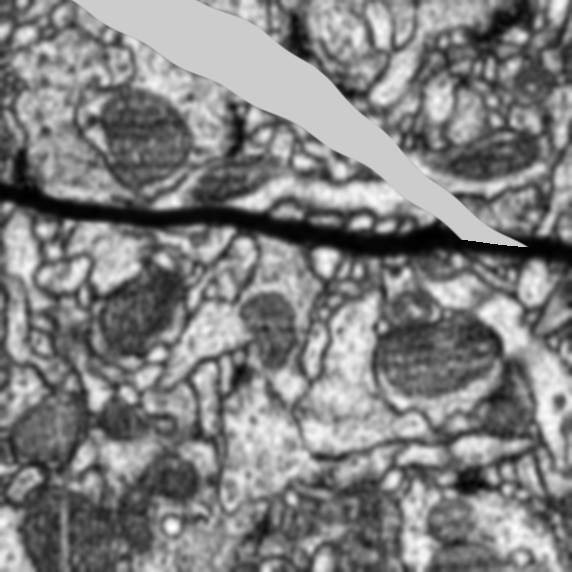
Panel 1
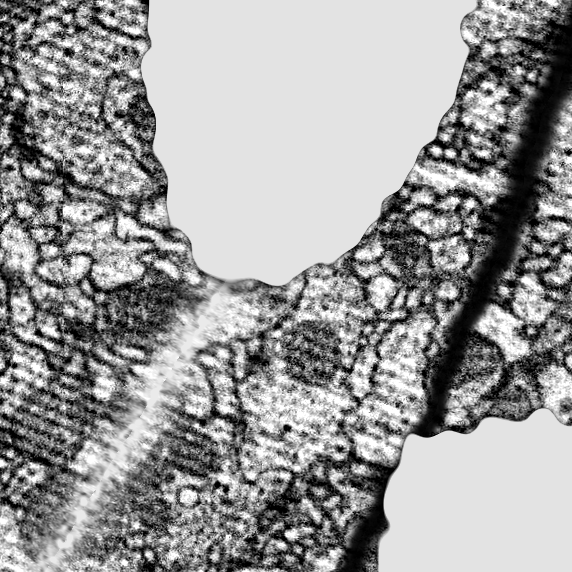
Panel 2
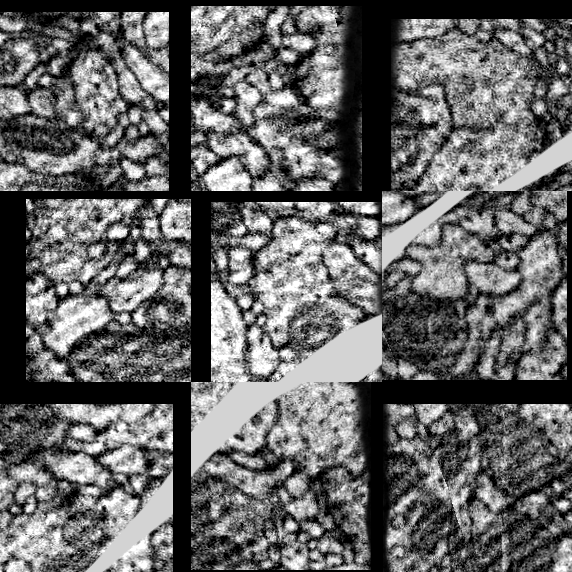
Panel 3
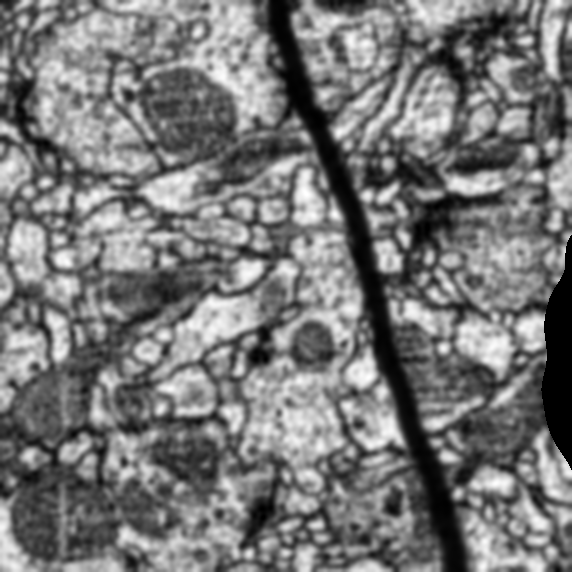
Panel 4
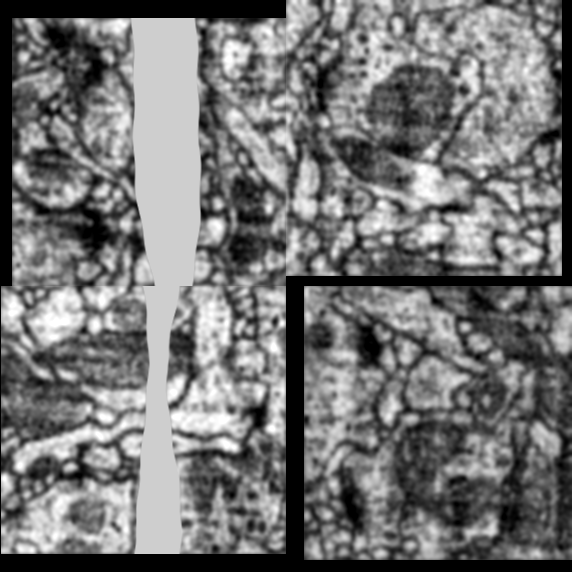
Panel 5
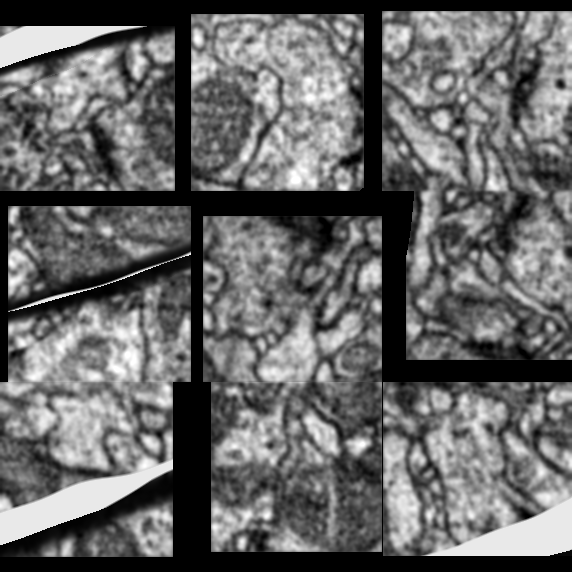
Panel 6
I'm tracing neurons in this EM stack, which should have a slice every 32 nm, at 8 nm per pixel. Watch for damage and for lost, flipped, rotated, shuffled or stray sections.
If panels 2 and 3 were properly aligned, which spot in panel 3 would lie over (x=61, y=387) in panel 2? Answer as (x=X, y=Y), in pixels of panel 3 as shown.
(x=507, y=420)

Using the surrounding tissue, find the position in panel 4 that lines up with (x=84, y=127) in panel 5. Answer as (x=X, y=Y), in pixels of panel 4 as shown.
(x=456, y=113)

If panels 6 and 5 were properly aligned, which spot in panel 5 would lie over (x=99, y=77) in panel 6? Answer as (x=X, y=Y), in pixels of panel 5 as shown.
(x=349, y=421)

